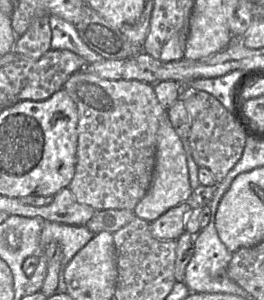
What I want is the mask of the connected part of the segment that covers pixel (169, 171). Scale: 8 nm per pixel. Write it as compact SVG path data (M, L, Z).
M166 113L160 119L156 134L155 165L150 187L133 212L135 216L152 222L172 207L186 202L191 197L192 191L182 141L173 129Z

